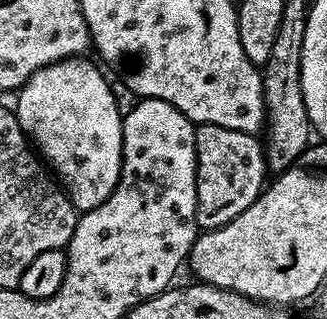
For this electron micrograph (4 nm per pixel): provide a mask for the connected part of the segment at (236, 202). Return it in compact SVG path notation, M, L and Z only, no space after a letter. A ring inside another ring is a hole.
M200 123L195 126L196 137L196 221L199 228L214 231L228 221L240 217L252 201L256 201L268 183L268 168L263 144L255 136L240 133L236 129L224 129L224 125Z

